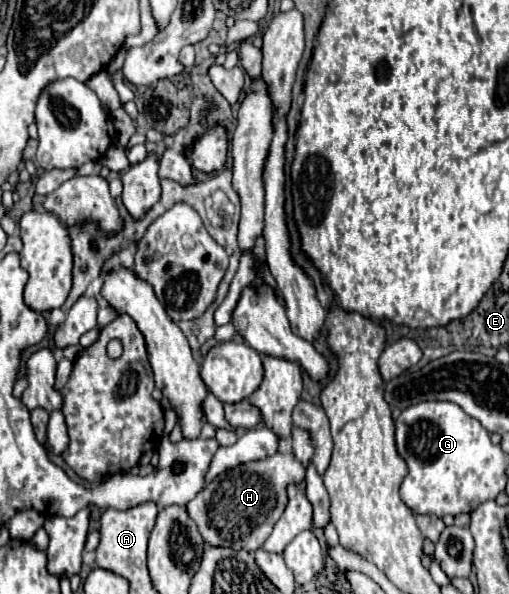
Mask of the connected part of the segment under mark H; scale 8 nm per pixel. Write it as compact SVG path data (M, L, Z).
M275 453L273 457L251 461L217 475L193 501L187 503L189 517L197 523L203 539L211 545L257 551L269 537L273 525L289 501L287 487L303 483L305 467L293 453Z

